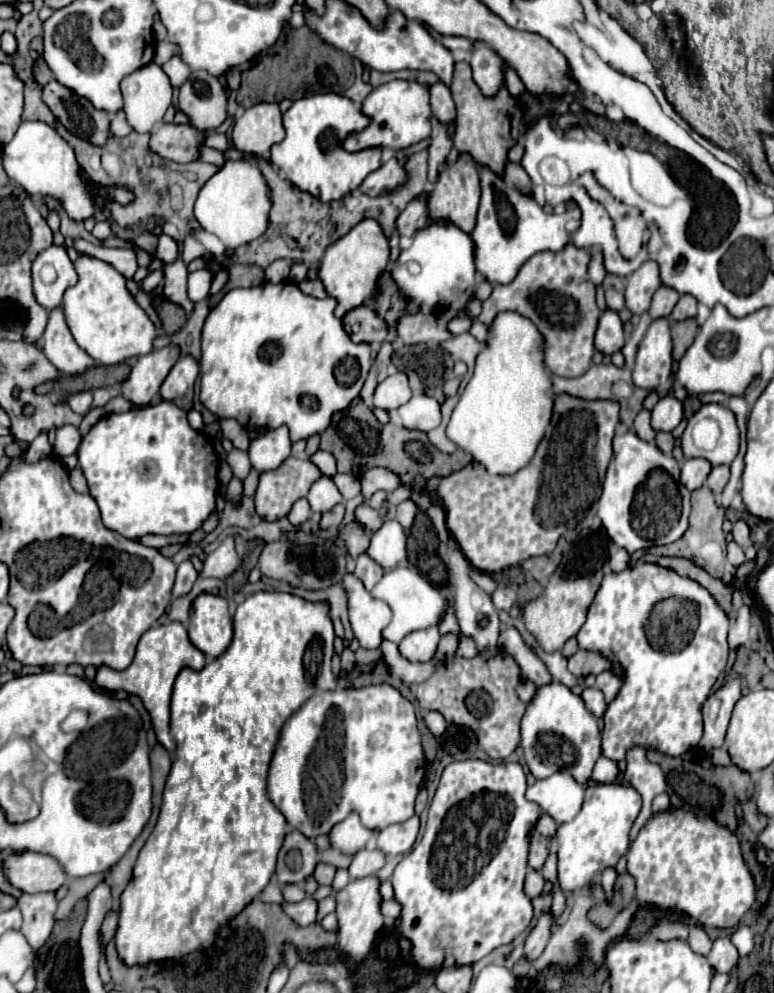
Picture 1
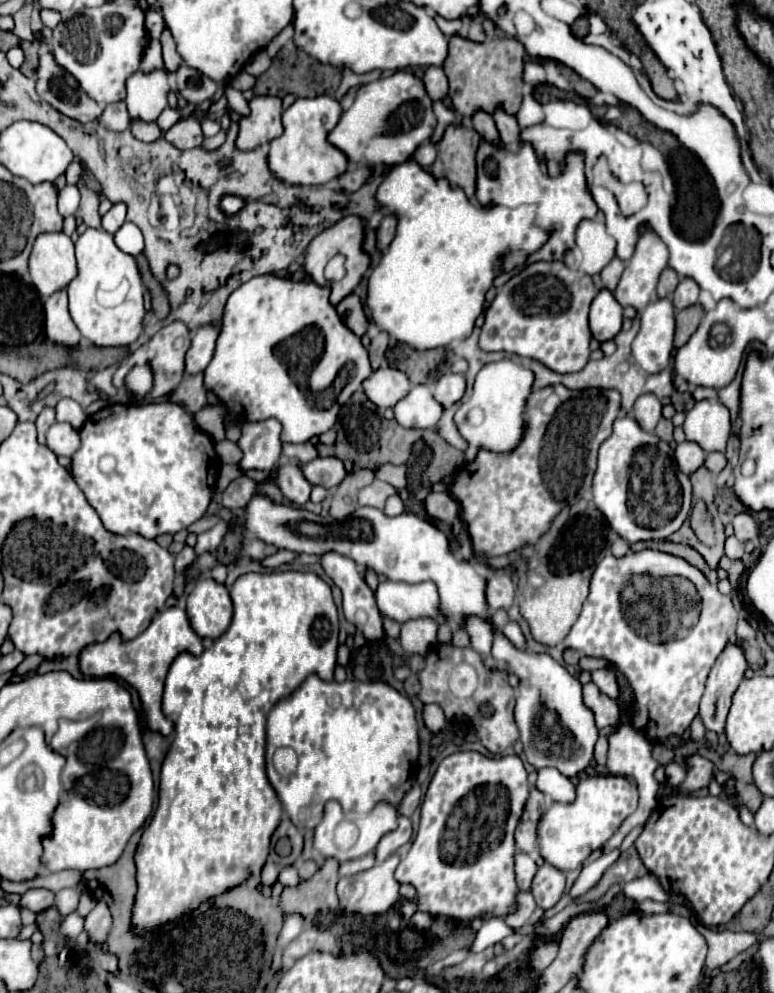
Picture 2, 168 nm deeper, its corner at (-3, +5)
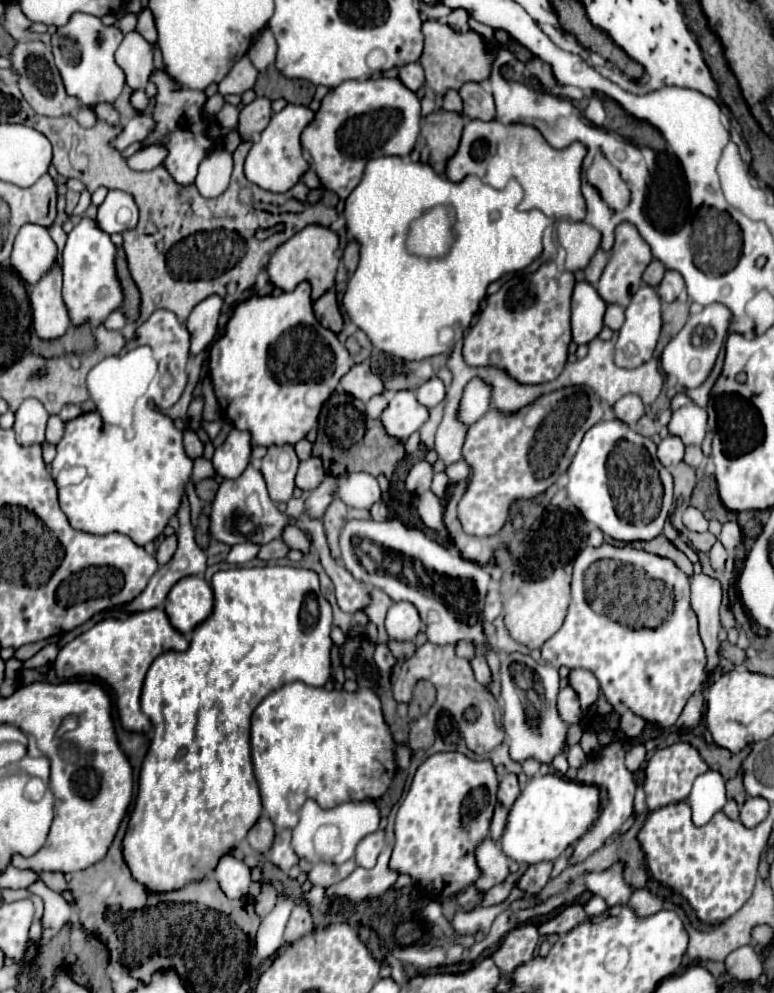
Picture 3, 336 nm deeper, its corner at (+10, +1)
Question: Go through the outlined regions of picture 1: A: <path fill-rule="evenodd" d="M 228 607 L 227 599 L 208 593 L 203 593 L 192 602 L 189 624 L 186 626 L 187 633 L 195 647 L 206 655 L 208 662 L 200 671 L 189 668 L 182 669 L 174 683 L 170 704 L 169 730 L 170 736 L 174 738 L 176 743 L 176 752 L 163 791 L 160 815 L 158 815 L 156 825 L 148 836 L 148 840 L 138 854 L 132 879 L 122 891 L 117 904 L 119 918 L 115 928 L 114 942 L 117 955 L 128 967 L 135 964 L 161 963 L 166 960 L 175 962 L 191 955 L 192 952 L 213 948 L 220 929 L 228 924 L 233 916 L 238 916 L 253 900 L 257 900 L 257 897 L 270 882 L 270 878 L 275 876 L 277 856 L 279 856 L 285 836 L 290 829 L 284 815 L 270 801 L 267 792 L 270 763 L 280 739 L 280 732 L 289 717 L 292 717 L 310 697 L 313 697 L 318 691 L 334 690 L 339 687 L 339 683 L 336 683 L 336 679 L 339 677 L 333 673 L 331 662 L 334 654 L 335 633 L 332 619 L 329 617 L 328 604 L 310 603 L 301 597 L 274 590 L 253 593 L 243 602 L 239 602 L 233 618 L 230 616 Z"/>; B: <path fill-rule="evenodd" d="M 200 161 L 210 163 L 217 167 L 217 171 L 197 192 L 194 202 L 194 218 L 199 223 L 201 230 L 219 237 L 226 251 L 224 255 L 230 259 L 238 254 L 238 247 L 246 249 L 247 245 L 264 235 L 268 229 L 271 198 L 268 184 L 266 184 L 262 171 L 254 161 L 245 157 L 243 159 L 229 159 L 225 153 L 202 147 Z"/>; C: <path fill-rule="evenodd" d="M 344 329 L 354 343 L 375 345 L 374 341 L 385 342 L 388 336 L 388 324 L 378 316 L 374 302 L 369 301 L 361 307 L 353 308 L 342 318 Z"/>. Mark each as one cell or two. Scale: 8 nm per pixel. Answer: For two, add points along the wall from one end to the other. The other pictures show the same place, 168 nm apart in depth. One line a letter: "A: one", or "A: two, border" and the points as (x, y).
A: two, border (233, 618), (232, 637), (227, 647), (217, 657), (208, 661)
B: one
C: one

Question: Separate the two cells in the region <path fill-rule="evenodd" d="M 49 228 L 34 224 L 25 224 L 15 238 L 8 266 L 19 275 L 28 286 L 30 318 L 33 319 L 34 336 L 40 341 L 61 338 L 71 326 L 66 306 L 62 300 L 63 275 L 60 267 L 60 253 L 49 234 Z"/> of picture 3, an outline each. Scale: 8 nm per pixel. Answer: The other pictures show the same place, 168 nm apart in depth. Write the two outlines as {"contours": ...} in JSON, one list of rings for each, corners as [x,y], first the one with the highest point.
{"contours":[[[[25,224],[15,238],[8,266],[28,287],[35,286],[60,260],[49,228]]],[[[60,262],[51,268],[35,286],[28,287],[30,318],[33,319],[34,336],[40,341],[61,338],[71,326],[66,306],[63,305],[63,275]]]]}

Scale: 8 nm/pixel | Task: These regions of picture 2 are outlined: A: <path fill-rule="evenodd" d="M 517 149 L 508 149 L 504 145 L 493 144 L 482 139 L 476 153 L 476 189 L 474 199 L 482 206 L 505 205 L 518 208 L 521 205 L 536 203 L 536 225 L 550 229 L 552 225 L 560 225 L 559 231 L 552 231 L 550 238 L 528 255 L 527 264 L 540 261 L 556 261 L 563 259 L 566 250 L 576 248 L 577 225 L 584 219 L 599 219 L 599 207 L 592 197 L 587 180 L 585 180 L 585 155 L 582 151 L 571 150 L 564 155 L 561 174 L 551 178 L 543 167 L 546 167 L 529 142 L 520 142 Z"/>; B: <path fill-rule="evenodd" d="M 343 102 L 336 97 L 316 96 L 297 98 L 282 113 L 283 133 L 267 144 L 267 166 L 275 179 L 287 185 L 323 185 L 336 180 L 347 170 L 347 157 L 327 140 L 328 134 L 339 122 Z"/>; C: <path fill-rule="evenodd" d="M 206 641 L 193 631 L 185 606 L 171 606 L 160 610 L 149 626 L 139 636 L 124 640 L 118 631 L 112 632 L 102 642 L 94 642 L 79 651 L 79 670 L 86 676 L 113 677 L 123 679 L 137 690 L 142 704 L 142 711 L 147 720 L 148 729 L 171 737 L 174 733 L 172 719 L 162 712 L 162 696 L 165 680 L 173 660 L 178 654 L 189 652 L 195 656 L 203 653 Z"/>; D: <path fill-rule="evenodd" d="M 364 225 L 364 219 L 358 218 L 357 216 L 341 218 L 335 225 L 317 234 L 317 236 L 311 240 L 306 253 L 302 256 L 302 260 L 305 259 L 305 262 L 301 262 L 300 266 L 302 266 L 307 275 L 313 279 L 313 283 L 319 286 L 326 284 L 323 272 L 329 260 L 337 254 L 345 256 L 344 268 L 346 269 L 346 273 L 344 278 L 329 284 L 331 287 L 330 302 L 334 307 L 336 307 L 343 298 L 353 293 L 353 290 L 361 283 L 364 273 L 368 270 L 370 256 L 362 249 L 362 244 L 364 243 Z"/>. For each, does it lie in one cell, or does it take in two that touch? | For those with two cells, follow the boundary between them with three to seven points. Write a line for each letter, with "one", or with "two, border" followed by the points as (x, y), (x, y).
A: one
B: one
C: one
D: one

